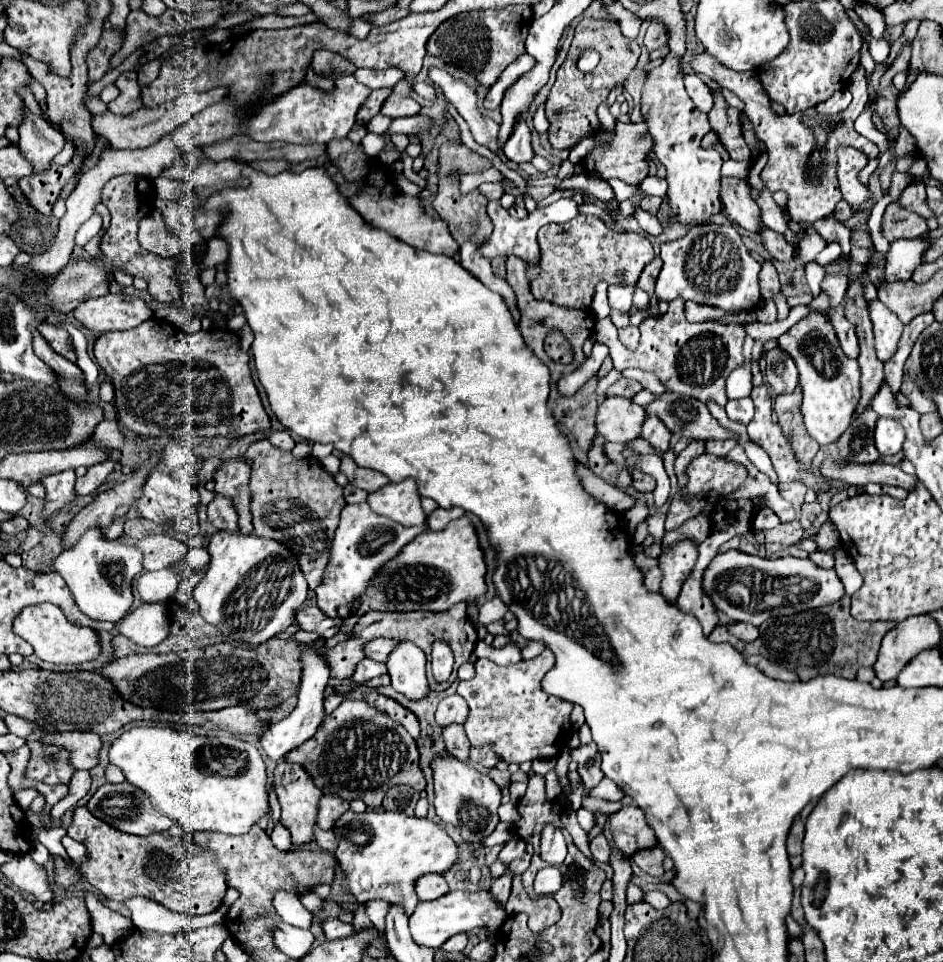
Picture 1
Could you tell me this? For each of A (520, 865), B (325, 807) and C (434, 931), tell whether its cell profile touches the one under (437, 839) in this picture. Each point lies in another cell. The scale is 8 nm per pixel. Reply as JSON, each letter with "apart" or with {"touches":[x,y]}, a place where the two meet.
{"A":"apart","B":{"touches":[337,818]},"C":{"touches":[414,908]}}

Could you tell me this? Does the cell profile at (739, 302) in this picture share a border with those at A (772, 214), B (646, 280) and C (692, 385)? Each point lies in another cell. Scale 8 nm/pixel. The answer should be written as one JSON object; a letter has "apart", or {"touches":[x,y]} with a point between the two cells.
{"A":"apart","B":{"touches":[658,273]},"C":{"touches":[677,299]}}

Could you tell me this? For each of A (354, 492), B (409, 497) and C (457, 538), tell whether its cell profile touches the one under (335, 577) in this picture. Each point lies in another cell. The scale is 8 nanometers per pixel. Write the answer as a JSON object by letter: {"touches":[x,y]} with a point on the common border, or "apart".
{"A":{"touches":[356,503]},"B":{"touches":[391,518]},"C":{"touches":[383,567]}}

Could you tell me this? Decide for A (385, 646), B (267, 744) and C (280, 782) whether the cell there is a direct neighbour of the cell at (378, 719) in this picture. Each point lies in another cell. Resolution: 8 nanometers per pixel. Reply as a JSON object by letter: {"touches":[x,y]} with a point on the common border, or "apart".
{"A":"apart","B":{"touches":[307,740]},"C":{"touches":[306,772]}}

